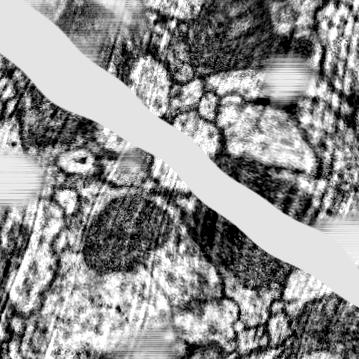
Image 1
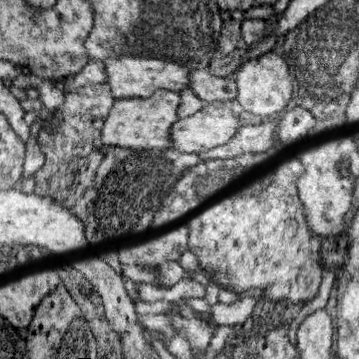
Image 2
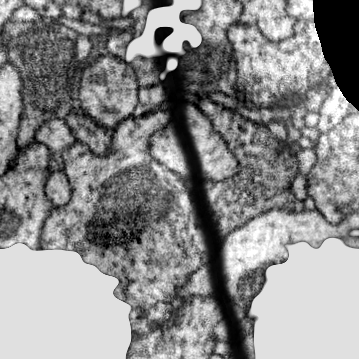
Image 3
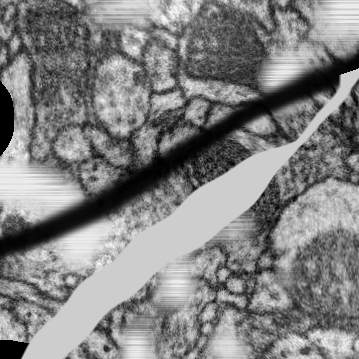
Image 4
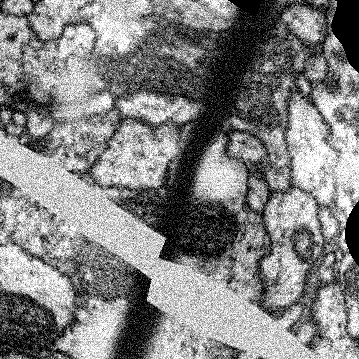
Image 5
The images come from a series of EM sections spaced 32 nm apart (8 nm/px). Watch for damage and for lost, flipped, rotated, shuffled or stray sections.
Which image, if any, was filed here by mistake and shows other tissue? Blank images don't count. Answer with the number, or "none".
none

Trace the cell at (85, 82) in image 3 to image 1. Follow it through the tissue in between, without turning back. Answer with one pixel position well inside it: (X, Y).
(147, 95)

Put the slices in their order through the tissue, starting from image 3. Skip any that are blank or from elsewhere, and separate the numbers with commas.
3, 4, 5, 1, 2

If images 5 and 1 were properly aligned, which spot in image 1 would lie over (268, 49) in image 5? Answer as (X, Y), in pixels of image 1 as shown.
(87, 21)

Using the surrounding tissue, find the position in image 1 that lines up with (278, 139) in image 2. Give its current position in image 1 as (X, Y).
(101, 177)

